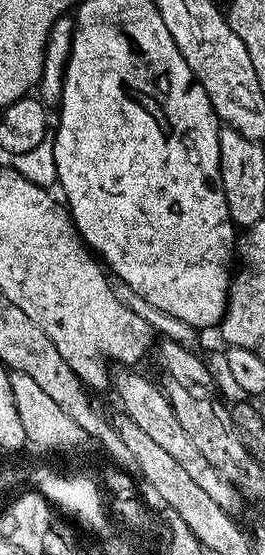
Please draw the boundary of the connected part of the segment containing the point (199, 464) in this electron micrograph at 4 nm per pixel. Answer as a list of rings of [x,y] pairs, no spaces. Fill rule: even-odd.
[[[121,370],[125,372],[114,371],[111,376],[112,391],[117,391],[117,396],[121,399],[124,415],[131,418],[131,422],[138,424],[146,434],[148,434],[154,442],[159,442],[159,446],[163,446],[163,450],[167,450],[167,454],[171,454],[171,458],[179,461],[179,466],[183,466],[183,470],[187,470],[187,475],[198,484],[206,494],[219,502],[219,506],[223,506],[223,510],[232,513],[233,508],[237,508],[243,504],[243,497],[238,492],[235,485],[227,482],[227,478],[223,478],[223,474],[219,474],[219,470],[215,470],[215,466],[211,466],[211,462],[207,462],[207,458],[203,458],[199,446],[195,446],[195,442],[191,442],[191,434],[186,434],[183,425],[179,422],[179,418],[175,418],[175,410],[171,406],[168,395],[164,391],[161,392],[144,376],[139,370]]]

